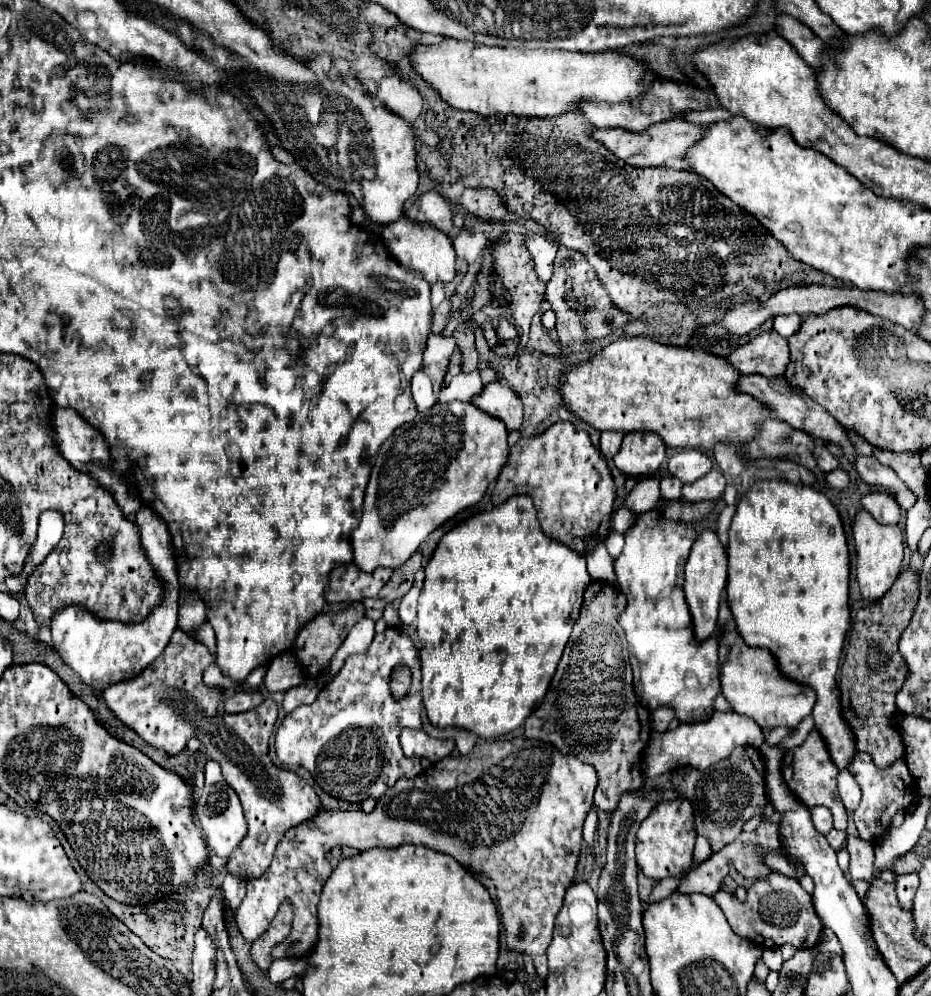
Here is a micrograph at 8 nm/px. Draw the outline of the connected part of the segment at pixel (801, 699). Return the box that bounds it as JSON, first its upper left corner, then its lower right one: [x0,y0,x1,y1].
[719,592,816,730]

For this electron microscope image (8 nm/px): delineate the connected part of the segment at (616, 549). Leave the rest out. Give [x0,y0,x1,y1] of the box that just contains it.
[605,530,625,558]

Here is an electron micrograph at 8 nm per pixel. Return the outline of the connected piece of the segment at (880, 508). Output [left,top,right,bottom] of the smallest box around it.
[861,492,899,524]

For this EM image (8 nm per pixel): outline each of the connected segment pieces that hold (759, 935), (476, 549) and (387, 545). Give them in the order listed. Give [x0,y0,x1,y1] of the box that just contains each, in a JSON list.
[[713,872,823,950],[417,496,591,738],[351,402,509,572]]

